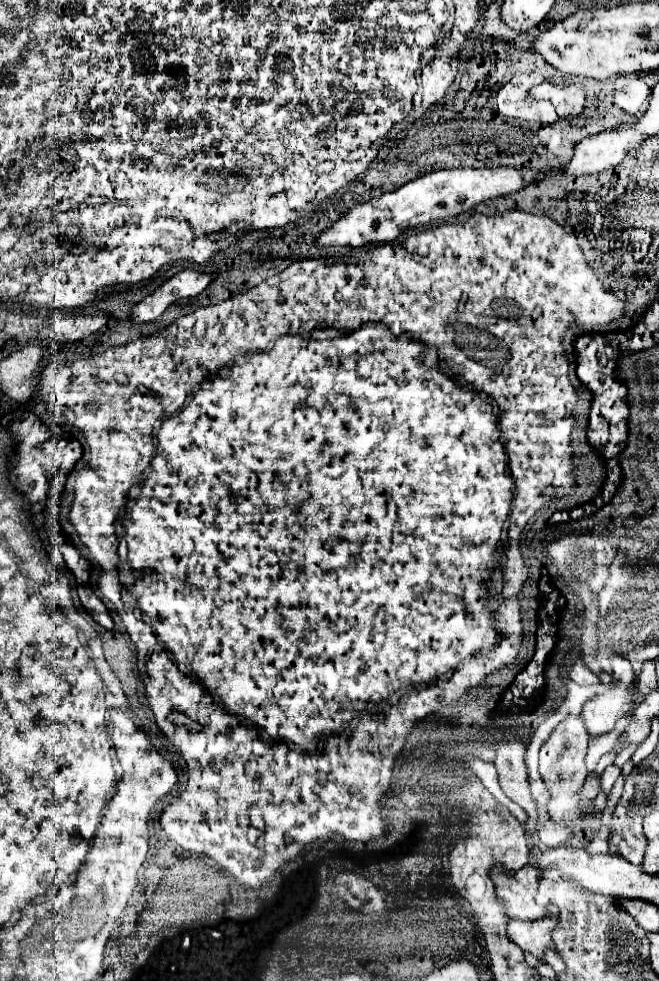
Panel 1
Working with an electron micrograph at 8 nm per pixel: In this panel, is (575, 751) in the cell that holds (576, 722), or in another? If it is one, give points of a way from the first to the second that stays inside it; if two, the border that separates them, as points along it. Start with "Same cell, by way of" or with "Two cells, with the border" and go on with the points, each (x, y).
Same cell, by way of (571, 737)

